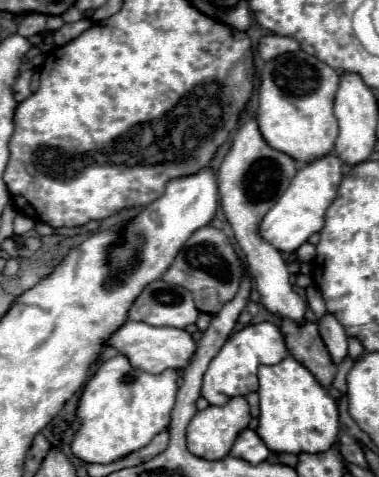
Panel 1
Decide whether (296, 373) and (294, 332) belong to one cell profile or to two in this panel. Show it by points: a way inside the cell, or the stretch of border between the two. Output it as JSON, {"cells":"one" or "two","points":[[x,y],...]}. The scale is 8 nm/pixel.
{"cells":"two","points":[[290,356],[300,361],[301,365],[304,365],[313,374],[313,377],[323,387],[327,388]]}

